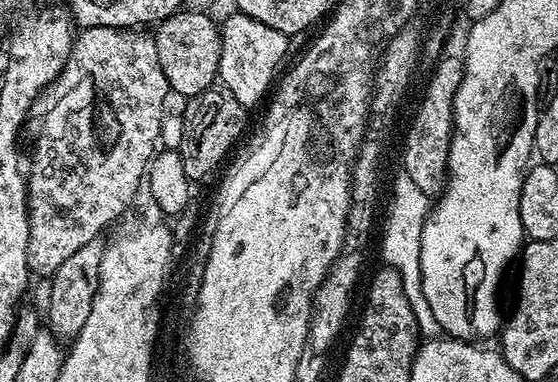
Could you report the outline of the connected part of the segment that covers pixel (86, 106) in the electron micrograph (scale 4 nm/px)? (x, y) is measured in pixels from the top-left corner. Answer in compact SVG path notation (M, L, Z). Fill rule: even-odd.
M83 28L75 35L64 70L38 96L28 121L34 131L34 157L28 160L26 193L30 211L30 237L28 238L28 266L35 277L53 277L65 260L72 258L80 246L99 239L102 231L117 216L126 212L134 195L144 184L150 162L159 147L161 124L166 108L166 96L171 95L168 78L160 66L153 35L138 36L137 31L121 28ZM98 92L110 103L118 133L107 148L98 141L94 129L94 99Z

